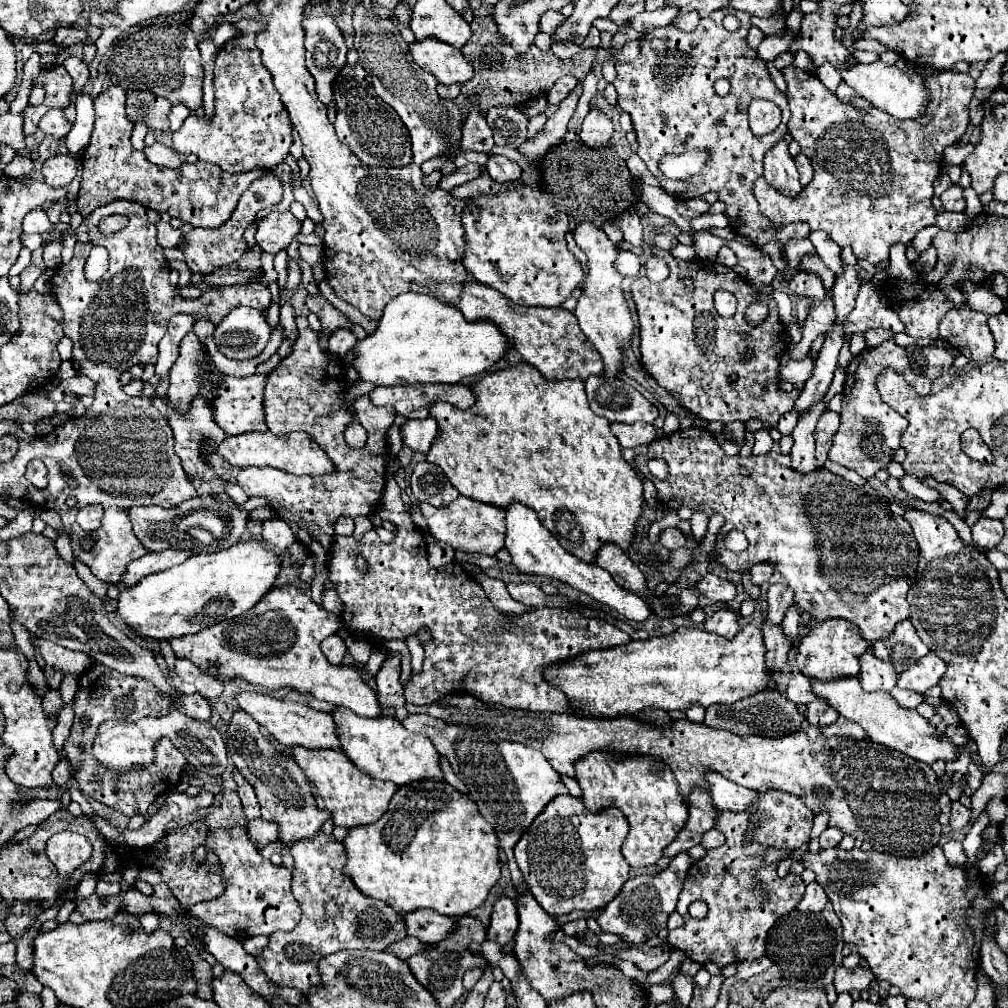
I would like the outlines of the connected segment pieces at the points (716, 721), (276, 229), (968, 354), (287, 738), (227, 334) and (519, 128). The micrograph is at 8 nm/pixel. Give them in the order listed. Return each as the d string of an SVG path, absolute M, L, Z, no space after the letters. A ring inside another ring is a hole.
M763 690L761 694L743 698L741 702L735 702L733 706L725 704L713 704L705 712L703 724L711 728L723 728L723 730L739 730L743 726L743 734L737 736L765 736L765 738L783 738L785 734L793 734L805 726L807 718L799 712L797 704L787 700L787 696L779 690Z
M271 212L257 226L257 244L269 254L277 254L287 250L299 232L301 224L291 212Z
M969 306L953 308L941 320L941 338L947 340L967 360L983 362L993 356L995 340L987 324L987 316L971 310Z
M251 692L237 694L237 702L239 702L241 710L251 714L263 728L267 728L277 738L279 744L283 744L287 748L303 746L303 748L341 750L341 742L337 738L337 726L329 712L319 712L301 702L283 702L283 700L265 696L265 694L251 694Z
M237 308L215 328L217 348L231 360L249 360L263 352L271 336L271 326L267 324L261 310Z
M493 106L487 112L487 124L499 146L517 148L527 138L527 116L517 108Z

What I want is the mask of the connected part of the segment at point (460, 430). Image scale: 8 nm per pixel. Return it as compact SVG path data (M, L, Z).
M517 364L517 366L511 366L507 370L499 370L495 374L489 374L485 378L481 378L477 384L471 386L475 396L477 396L477 402L473 408L469 410L457 410L449 404L435 404L429 414L437 420L439 424L439 434L437 434L437 440L433 442L429 454L425 456L427 462L431 464L437 464L443 468L445 476L449 478L449 482L457 488L457 492L461 496L467 496L467 498L473 498L473 500L479 500L479 502L485 502L485 504L493 504L497 508L507 508L511 506L513 502L521 502L525 506L529 506L531 510L537 512L537 518L539 522L559 540L559 544L573 556L577 556L579 560L587 562L587 564L593 564L595 562L595 556L599 552L599 548L603 544L615 544L619 546L623 552L627 552L633 544L633 538L635 538L635 526L637 526L637 520L641 518L643 514L643 484L641 480L637 478L637 474L633 472L633 468L623 460L621 456L621 446L617 442L617 438L611 434L609 430L609 420L607 418L601 418L597 414L593 414L593 410L589 408L589 402L587 402L587 396L585 396L585 386L583 386L583 380L565 380L565 382L553 382L553 380L545 380L531 364Z

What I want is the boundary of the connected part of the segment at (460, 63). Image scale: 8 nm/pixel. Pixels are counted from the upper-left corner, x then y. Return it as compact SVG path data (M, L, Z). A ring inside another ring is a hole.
M427 38L427 40L411 44L409 48L411 48L413 60L423 70L433 74L439 84L447 84L447 86L461 84L463 86L465 82L473 78L473 68L465 60L465 56L457 48L445 42Z

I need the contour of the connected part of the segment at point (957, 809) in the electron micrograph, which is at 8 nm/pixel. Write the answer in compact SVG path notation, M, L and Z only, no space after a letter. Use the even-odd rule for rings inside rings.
M953 802L953 810L951 810L951 814L949 814L949 824L951 824L951 828L953 828L953 830L965 828L967 822L969 822L969 814L971 814L971 810L965 808L961 802Z

